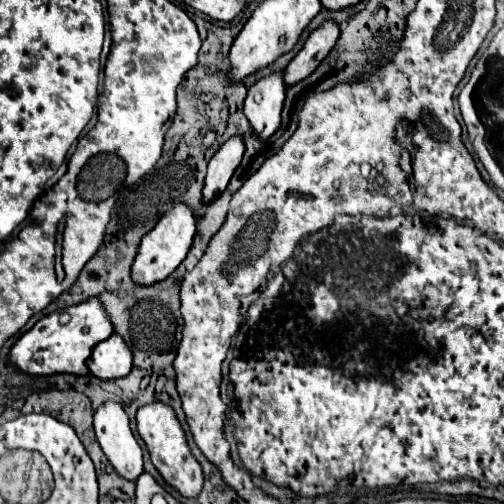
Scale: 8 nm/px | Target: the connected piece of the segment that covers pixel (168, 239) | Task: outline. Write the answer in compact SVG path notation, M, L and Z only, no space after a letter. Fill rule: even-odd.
M184 202L174 204L158 220L158 224L142 238L138 256L132 264L132 280L136 284L148 286L148 284L154 284L154 282L160 282L160 280L168 278L178 268L178 264L186 258L186 254L192 246L194 234L196 234L196 216L194 216L192 208L188 208L188 204L184 204Z

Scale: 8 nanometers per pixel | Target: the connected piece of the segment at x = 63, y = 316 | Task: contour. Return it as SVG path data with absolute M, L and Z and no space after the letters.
M88 298L80 304L72 304L64 310L56 310L42 320L34 324L32 330L28 330L10 350L10 360L26 374L60 374L60 372L70 372L70 374L88 374L86 360L92 354L92 348L110 338L114 332L110 316L100 304L100 298Z

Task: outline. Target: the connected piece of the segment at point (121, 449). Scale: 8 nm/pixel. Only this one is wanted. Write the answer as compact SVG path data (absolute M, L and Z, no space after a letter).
M112 400L104 402L94 412L94 430L114 470L126 480L136 480L144 472L142 450L132 434L130 418L122 404Z

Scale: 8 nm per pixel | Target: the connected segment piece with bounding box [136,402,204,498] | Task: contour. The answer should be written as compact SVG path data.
M152 402L152 404L146 404L138 410L136 414L136 428L138 428L138 434L140 438L146 442L146 448L148 448L148 454L150 454L150 460L152 464L156 466L156 470L162 474L162 478L172 486L176 488L182 496L186 498L196 498L202 490L202 482L204 482L204 476L202 476L202 466L198 464L198 460L192 456L190 448L188 448L188 442L186 442L186 434L174 414L172 408L168 408L166 404L160 404L160 402Z

